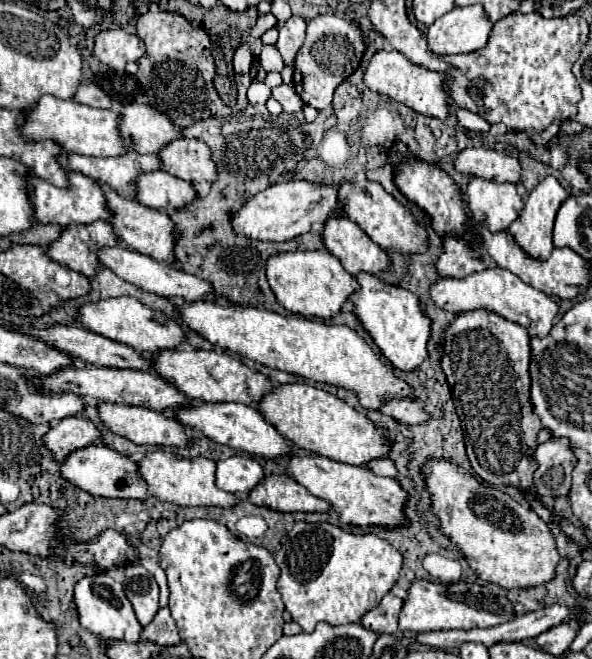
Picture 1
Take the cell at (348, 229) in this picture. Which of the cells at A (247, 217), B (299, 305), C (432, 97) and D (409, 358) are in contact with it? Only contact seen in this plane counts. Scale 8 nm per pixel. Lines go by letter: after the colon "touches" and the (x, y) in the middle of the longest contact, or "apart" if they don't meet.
A: touches (334, 216)
B: touches (339, 261)
C: apart
D: touches (366, 272)

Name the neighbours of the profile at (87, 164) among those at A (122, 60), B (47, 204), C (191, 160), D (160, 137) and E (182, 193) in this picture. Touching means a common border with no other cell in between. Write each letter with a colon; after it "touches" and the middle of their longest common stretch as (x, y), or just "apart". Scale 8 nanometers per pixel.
A: apart
B: touches (84, 175)
C: touches (158, 160)
D: touches (141, 152)
E: touches (137, 176)

